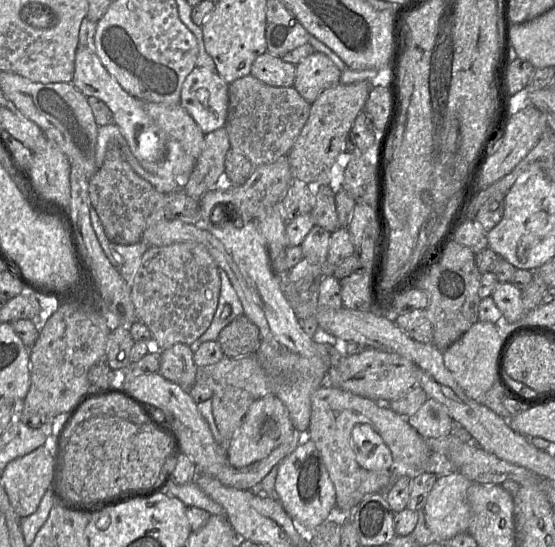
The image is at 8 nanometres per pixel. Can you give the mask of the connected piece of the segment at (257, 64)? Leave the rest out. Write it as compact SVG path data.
M265 52L253 62L251 75L270 86L291 87L295 80L295 66Z

